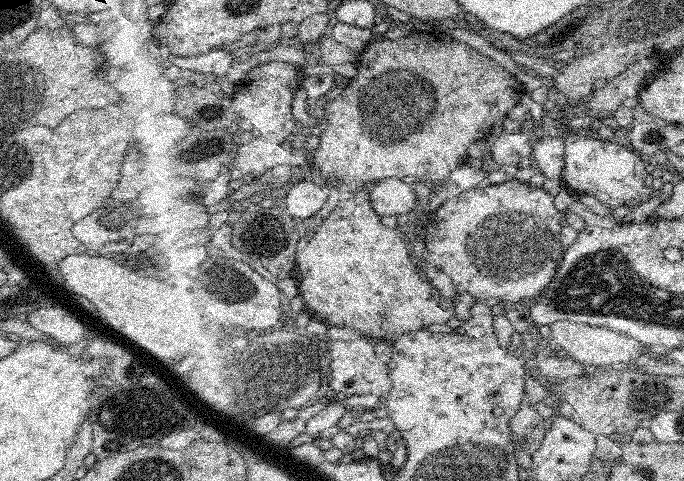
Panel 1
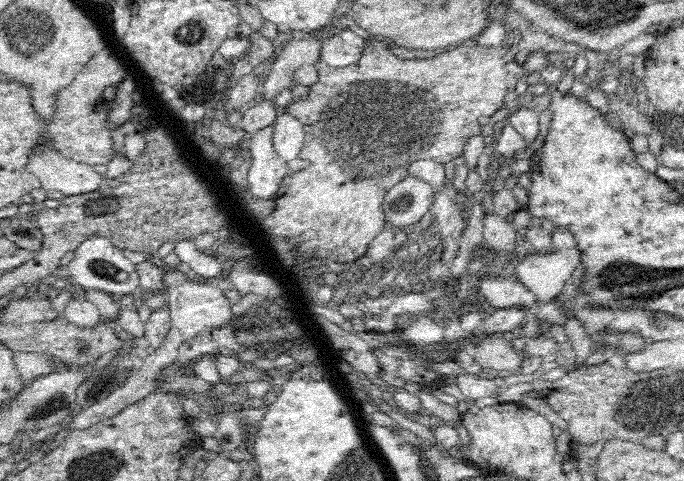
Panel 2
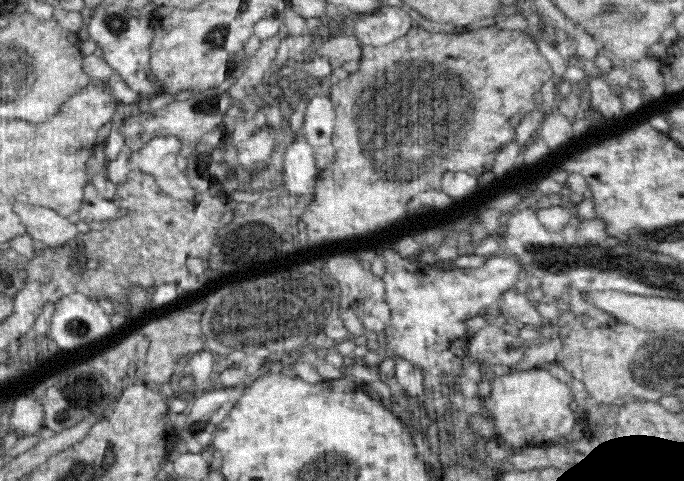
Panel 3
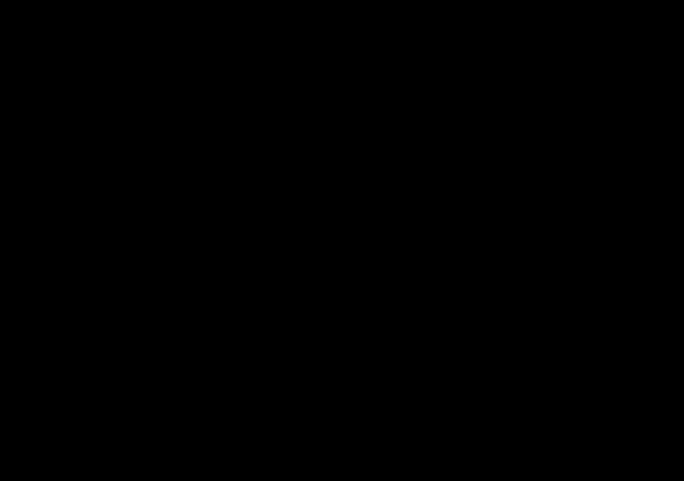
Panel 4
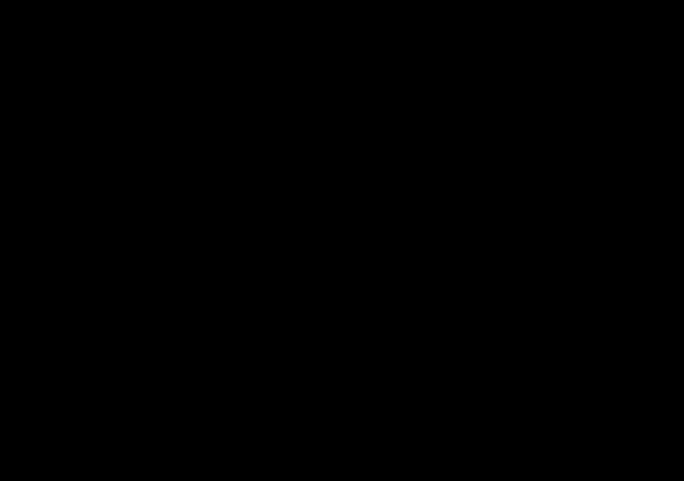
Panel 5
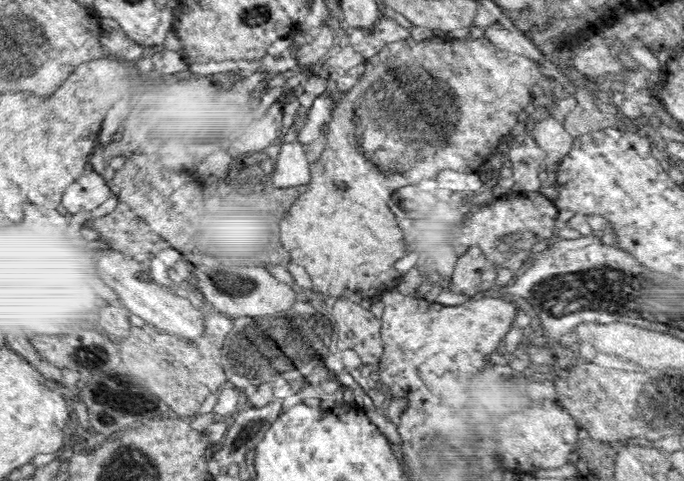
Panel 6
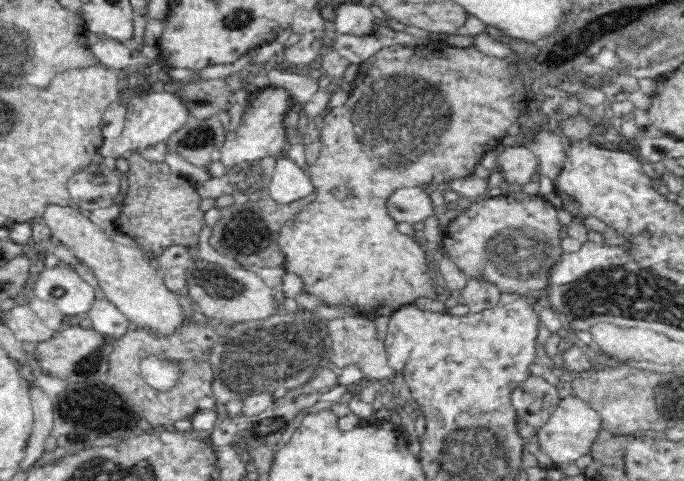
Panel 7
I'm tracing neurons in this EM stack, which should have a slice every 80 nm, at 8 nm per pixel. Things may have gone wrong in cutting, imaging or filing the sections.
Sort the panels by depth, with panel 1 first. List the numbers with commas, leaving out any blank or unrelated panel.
1, 7, 6, 3, 2

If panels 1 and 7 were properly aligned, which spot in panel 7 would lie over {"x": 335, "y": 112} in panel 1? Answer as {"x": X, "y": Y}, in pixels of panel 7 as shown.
{"x": 344, "y": 128}

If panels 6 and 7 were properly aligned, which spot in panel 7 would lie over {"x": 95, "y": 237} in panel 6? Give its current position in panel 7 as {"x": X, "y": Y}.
{"x": 101, "y": 229}

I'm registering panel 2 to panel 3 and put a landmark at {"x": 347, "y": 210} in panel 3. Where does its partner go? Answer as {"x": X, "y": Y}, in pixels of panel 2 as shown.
{"x": 317, "y": 217}

